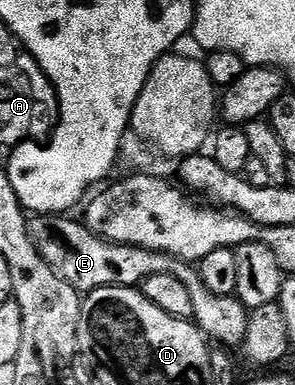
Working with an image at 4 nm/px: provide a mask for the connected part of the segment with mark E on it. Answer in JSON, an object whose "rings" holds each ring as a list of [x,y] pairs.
{"rings":[[[35,214],[30,217],[27,229],[33,238],[33,246],[53,266],[53,270],[69,286],[81,294],[98,288],[133,288],[142,285],[153,274],[169,274],[185,282],[185,290],[193,298],[194,323],[198,324],[208,341],[228,350],[240,347],[247,330],[249,310],[235,296],[213,294],[205,282],[201,282],[198,271],[190,263],[177,260],[164,252],[145,250],[128,244],[115,244],[111,240],[102,240],[88,230],[86,223],[70,220],[67,214]]]}

